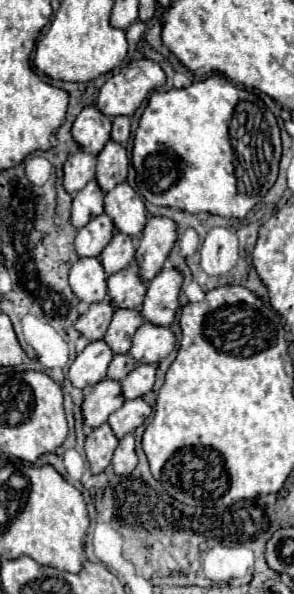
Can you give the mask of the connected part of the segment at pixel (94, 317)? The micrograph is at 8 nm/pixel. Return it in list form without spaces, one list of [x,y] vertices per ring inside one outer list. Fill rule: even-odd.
[[[109,299],[99,301],[97,305],[89,307],[89,311],[85,313],[85,317],[81,317],[75,323],[75,327],[89,341],[101,339],[107,333],[107,327],[109,327],[109,321],[111,321],[113,313],[115,313],[115,309],[113,309],[113,305],[109,305]]]

